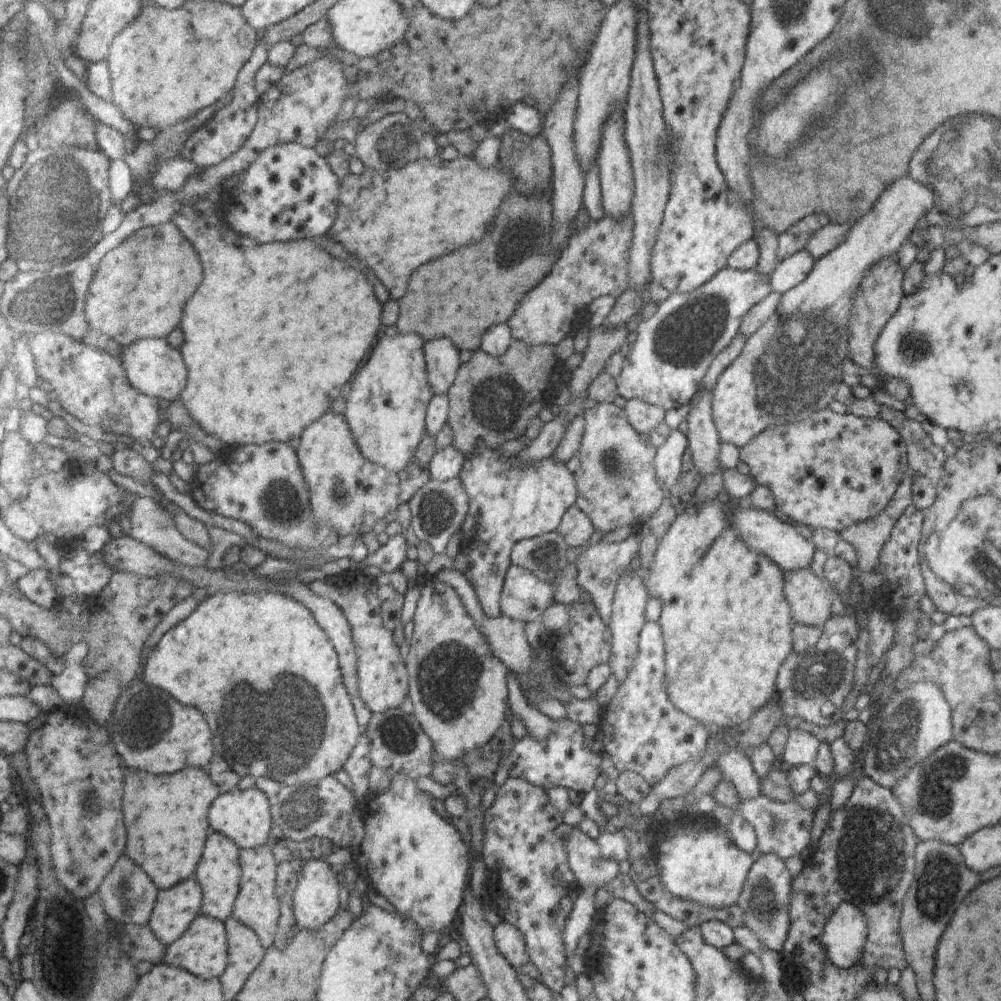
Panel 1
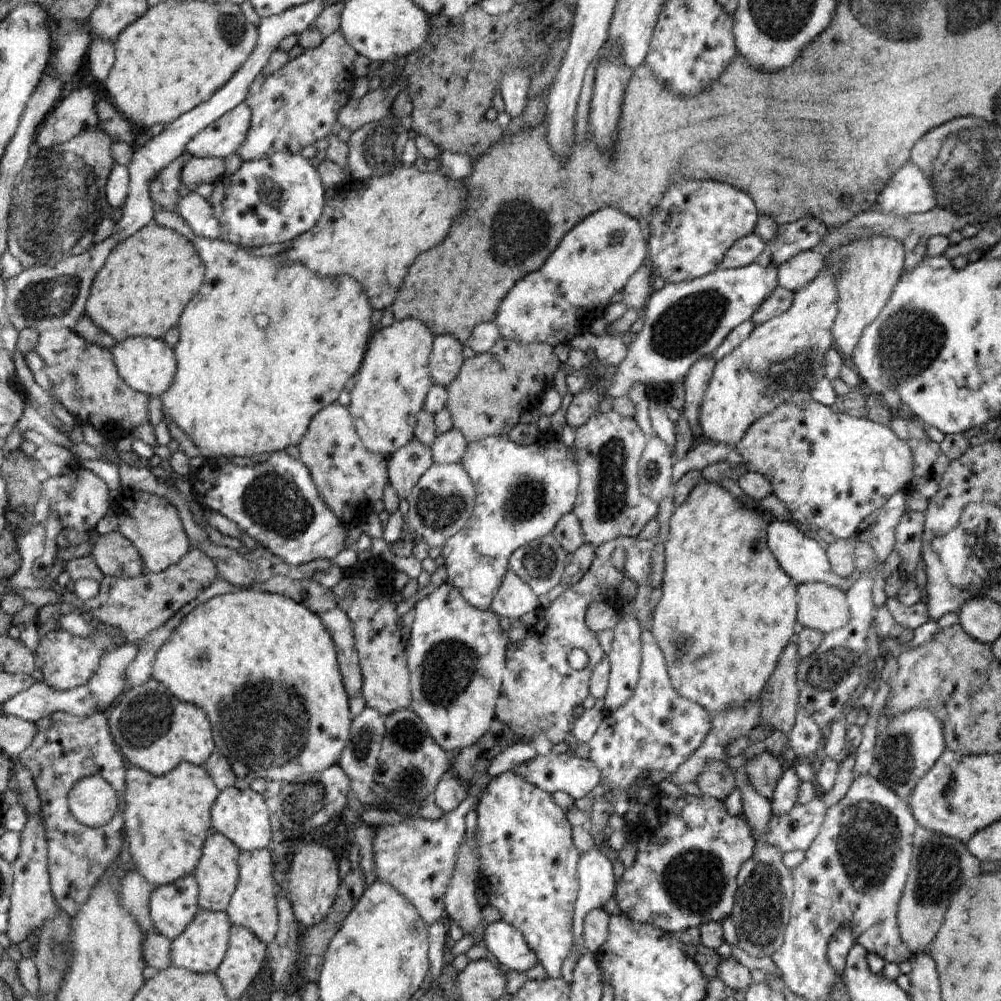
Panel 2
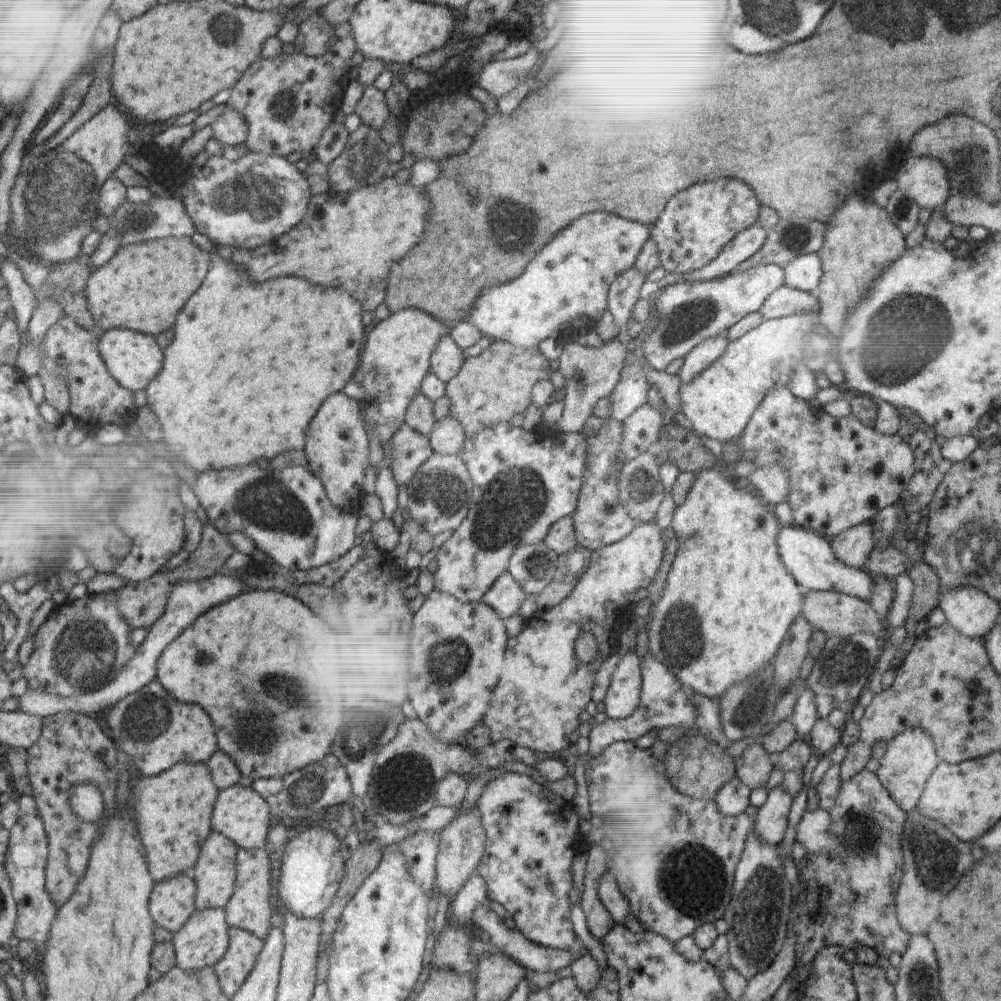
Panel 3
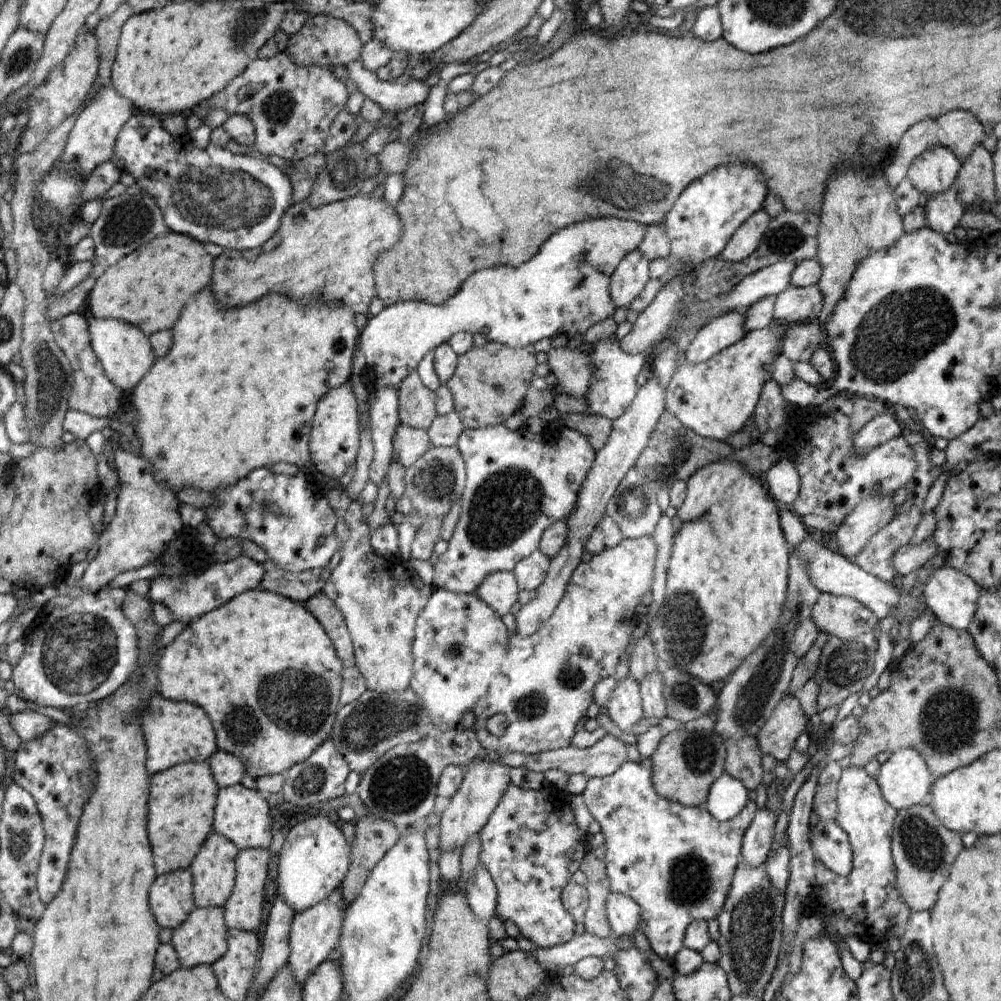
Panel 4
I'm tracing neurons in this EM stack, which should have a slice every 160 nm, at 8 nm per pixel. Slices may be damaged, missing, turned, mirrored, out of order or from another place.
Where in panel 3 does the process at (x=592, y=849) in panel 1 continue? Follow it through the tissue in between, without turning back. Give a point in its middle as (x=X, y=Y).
(x=608, y=889)

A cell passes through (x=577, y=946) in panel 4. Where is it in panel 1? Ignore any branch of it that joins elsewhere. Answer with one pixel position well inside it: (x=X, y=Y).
(x=509, y=940)

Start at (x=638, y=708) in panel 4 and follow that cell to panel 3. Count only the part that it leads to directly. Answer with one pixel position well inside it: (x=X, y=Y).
(x=623, y=697)

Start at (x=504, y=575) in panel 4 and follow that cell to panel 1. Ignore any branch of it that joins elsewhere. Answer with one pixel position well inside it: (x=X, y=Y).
(x=525, y=598)

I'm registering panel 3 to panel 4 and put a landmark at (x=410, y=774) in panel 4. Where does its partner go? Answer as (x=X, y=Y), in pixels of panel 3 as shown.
(x=410, y=774)

